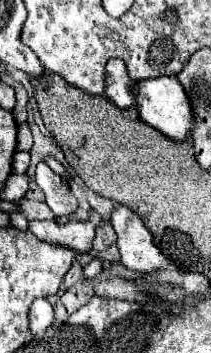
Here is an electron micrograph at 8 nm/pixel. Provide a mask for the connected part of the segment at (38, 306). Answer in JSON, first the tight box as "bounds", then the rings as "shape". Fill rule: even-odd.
{"bounds":[29,298,53,336],"shape":[[[37,298],[29,308],[29,322],[31,322],[31,334],[41,336],[51,324],[53,324],[53,306],[47,298]]]}

